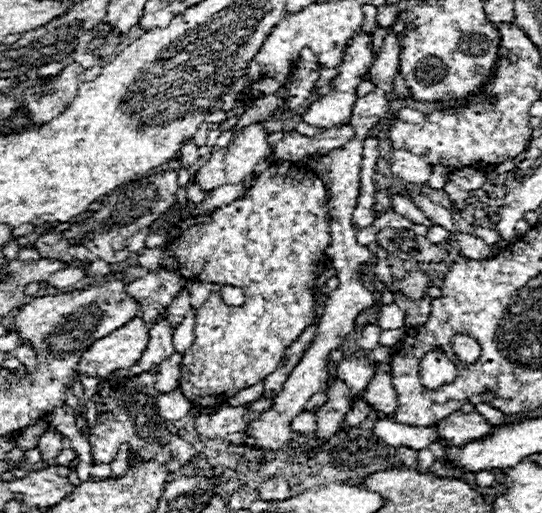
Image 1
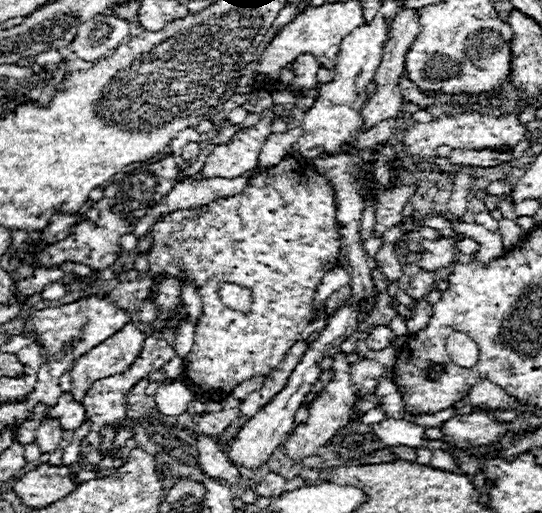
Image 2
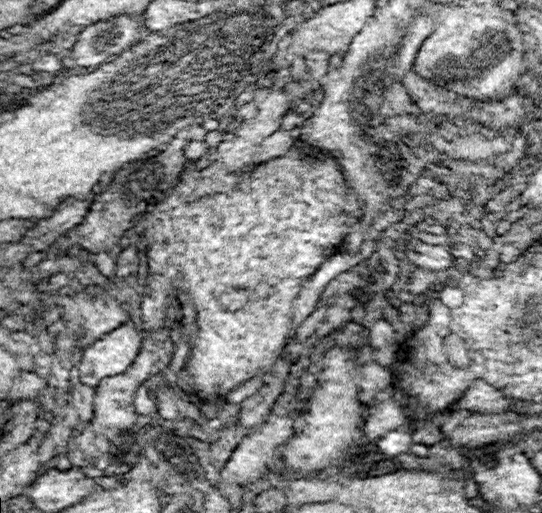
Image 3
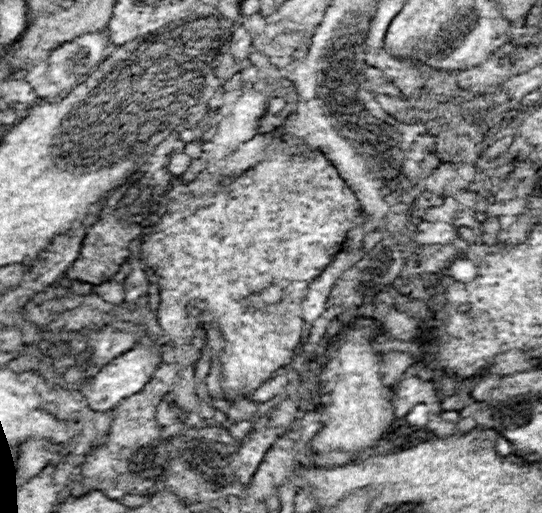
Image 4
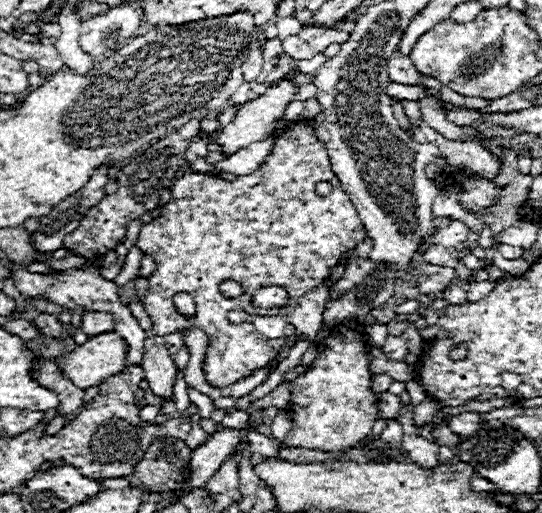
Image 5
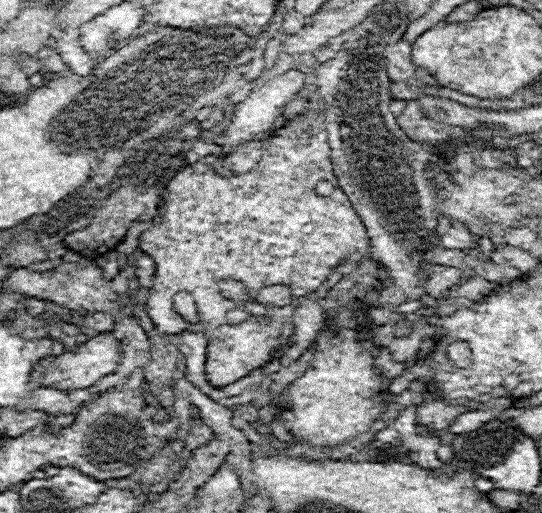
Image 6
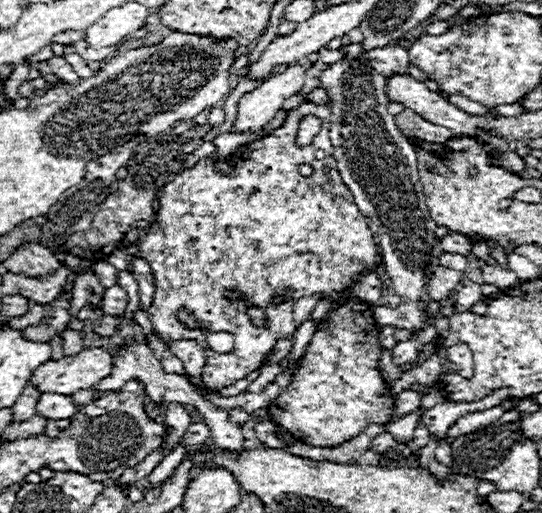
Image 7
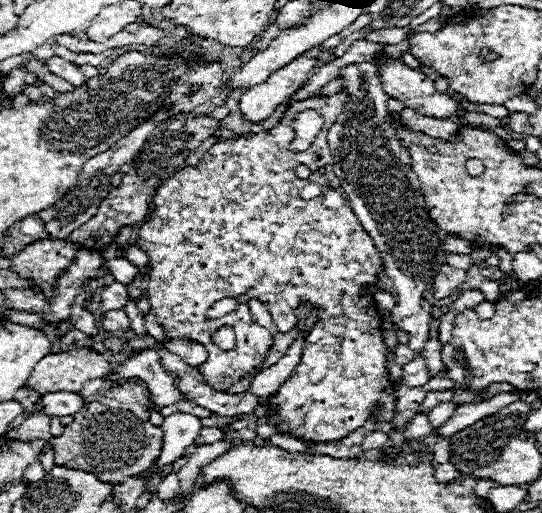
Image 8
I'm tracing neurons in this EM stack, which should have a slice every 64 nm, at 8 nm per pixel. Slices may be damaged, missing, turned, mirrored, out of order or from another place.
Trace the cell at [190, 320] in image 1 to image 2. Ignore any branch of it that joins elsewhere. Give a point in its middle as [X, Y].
[186, 338]

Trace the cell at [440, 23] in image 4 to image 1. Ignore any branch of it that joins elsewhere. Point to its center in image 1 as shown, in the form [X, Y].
[455, 47]

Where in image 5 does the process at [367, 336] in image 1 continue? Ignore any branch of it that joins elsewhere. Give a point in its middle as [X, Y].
[397, 349]

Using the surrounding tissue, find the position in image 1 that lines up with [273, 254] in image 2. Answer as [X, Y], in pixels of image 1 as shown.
[269, 254]

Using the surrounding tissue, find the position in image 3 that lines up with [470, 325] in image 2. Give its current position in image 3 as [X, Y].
[466, 327]

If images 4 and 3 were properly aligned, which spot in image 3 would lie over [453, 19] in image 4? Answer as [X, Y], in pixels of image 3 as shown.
[485, 47]

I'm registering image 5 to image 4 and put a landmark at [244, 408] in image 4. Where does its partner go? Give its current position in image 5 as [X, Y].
[219, 402]

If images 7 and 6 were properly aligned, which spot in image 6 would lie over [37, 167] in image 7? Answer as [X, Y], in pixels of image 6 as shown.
[39, 164]

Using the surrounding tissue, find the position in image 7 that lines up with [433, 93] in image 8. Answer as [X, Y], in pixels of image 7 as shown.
[432, 97]

